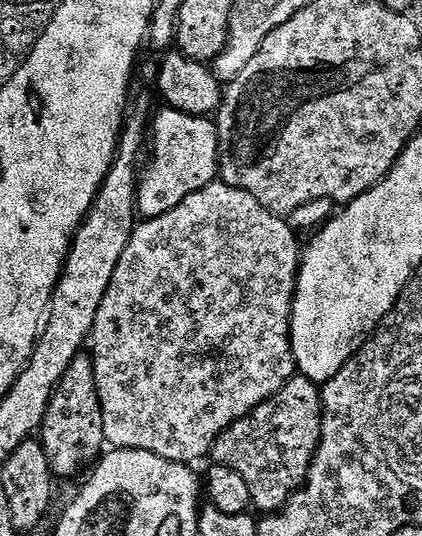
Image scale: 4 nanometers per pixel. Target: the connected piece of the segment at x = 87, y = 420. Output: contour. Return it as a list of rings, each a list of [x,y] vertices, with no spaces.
[[[81,351],[70,363],[70,367],[66,367],[64,377],[53,389],[44,416],[43,433],[42,444],[48,462],[52,464],[53,474],[72,473],[75,469],[87,470],[97,460],[101,452],[100,445],[105,444],[104,424],[100,421],[100,396],[96,386],[94,363],[87,352]]]

